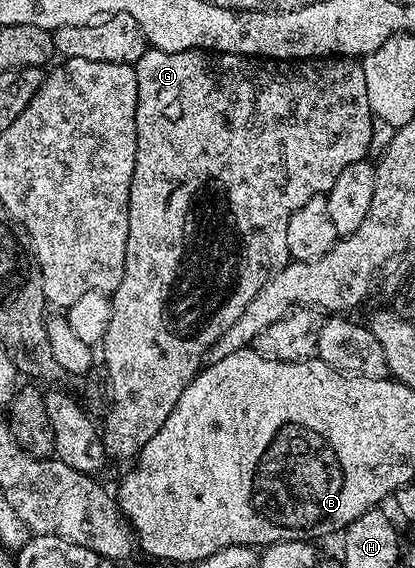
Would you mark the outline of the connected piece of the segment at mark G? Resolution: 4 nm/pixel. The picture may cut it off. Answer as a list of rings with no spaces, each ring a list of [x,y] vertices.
[[[147,47],[146,53],[132,67],[136,74],[138,101],[136,102],[136,166],[132,174],[130,201],[128,202],[128,246],[124,250],[124,278],[120,278],[120,286],[116,286],[116,290],[110,296],[108,330],[104,330],[104,338],[100,345],[100,360],[106,367],[107,378],[109,380],[109,405],[104,413],[104,419],[100,424],[102,449],[106,452],[107,457],[114,459],[115,456],[118,460],[128,459],[127,461],[137,457],[139,450],[144,446],[148,446],[149,440],[156,435],[156,430],[160,430],[160,426],[164,426],[164,421],[167,420],[168,414],[172,414],[176,402],[180,402],[180,394],[184,394],[184,390],[190,385],[191,380],[198,375],[200,369],[203,367],[204,361],[207,359],[211,346],[220,338],[220,334],[224,334],[224,330],[228,330],[228,326],[232,326],[232,322],[236,322],[236,318],[240,318],[240,314],[244,314],[244,306],[248,306],[248,302],[252,302],[252,298],[256,298],[256,294],[260,294],[260,286],[264,286],[264,282],[268,282],[270,276],[276,275],[285,264],[290,263],[291,257],[287,243],[288,220],[290,215],[298,207],[304,206],[314,196],[320,196],[329,192],[332,182],[336,182],[336,178],[340,178],[340,173],[345,167],[352,166],[352,162],[360,162],[361,160],[367,159],[369,144],[372,142],[373,124],[376,119],[375,109],[368,102],[364,70],[362,69],[361,63],[354,58],[268,60],[257,56],[237,56],[231,52],[211,52],[197,48],[184,50],[183,52],[169,52],[168,50]]]

